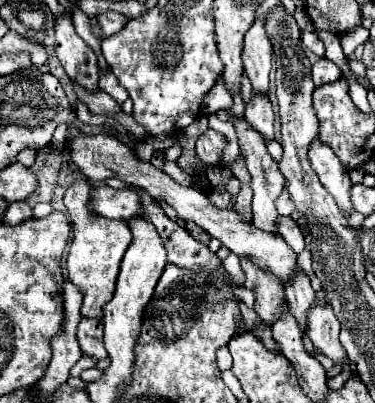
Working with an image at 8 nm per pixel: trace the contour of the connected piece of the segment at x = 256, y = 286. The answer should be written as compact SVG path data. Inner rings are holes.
M240 257L240 265L246 275L244 287L256 293L254 311L266 323L276 321L280 317L280 313L286 309L284 287L280 285L280 281L276 281L276 277L272 277L270 273L264 273L264 269L256 269L256 265L252 265L252 261L244 261L244 257Z

